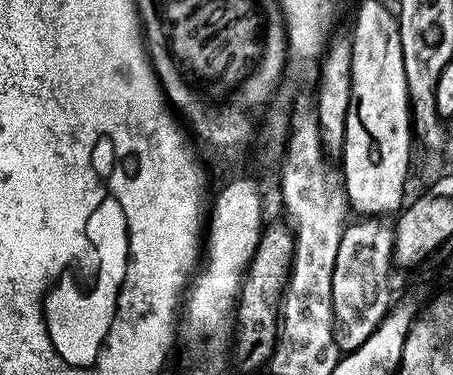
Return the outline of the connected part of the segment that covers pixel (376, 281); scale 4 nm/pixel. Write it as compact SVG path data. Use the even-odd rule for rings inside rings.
M361 217L358 223L350 222L346 226L343 237L339 241L339 253L335 257L335 273L331 281L331 297L333 298L333 318L336 326L333 328L335 341L342 353L359 349L389 312L395 295L389 292L389 274L395 271L393 261L393 223L381 217Z

